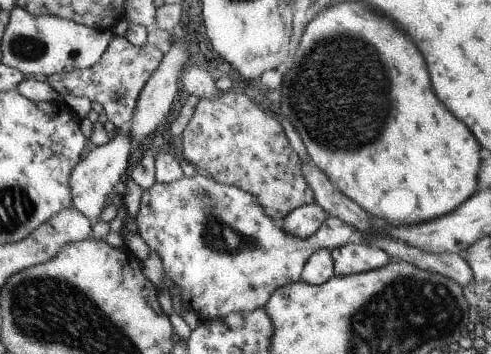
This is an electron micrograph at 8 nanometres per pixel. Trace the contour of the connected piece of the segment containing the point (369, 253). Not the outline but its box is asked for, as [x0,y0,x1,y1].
[330,242,391,276]

